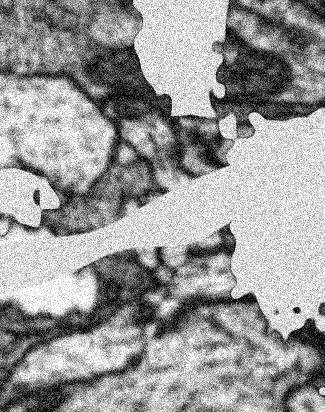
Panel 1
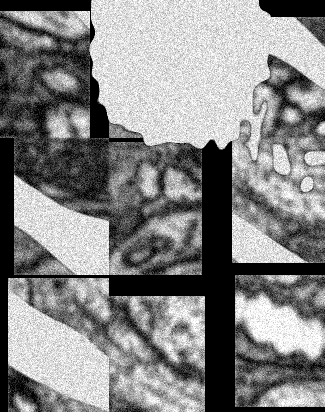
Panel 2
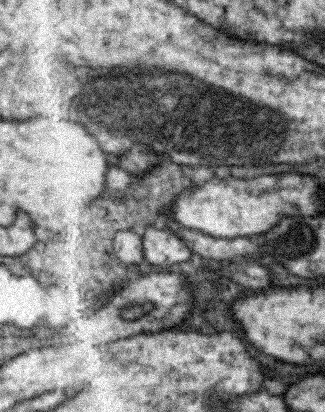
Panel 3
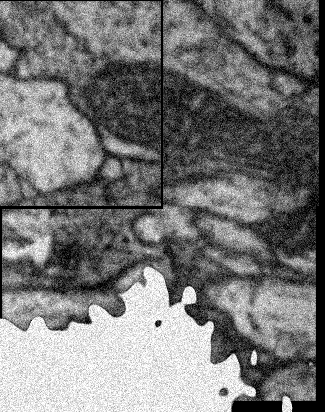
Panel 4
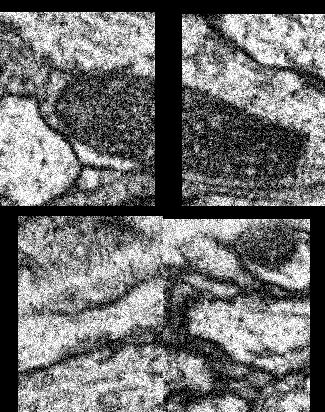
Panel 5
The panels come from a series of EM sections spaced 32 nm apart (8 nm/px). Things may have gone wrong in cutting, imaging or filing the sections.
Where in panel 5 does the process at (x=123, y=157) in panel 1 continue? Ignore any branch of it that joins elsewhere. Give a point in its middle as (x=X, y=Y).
(x=90, y=180)

